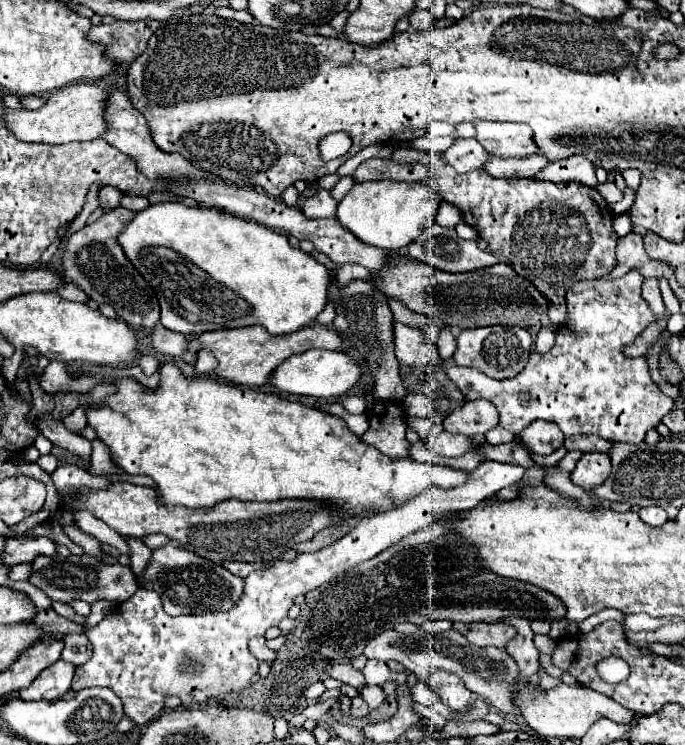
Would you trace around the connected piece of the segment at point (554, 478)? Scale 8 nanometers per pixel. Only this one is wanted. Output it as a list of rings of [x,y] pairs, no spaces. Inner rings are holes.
[[[555,467],[545,468],[547,475],[545,477],[545,484],[552,489],[573,497],[578,500],[580,509],[592,509],[596,502],[591,499],[589,493],[574,485],[570,480],[570,473],[558,470]]]

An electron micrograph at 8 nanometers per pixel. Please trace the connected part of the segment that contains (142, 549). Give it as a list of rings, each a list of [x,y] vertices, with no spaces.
[[[130,537],[130,539],[126,539],[126,541],[128,541],[130,549],[132,549],[132,555],[130,555],[130,569],[134,571],[134,575],[142,575],[144,567],[147,567],[148,563],[150,563],[152,551],[150,551],[140,539]]]

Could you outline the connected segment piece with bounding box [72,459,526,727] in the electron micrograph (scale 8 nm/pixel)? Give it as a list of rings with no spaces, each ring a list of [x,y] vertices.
[[[486,459],[478,469],[472,471],[470,479],[456,489],[430,487],[398,509],[360,519],[348,535],[330,547],[314,553],[300,553],[290,563],[274,561],[270,569],[250,573],[246,577],[242,599],[226,613],[170,617],[164,613],[158,593],[140,587],[98,625],[86,627],[86,637],[94,647],[94,655],[88,663],[76,667],[72,689],[112,689],[122,699],[124,715],[136,727],[144,727],[148,721],[160,715],[164,709],[164,699],[170,695],[178,697],[184,707],[190,707],[192,703],[200,705],[212,699],[220,701],[234,691],[242,691],[258,673],[258,659],[250,653],[248,641],[262,637],[268,627],[278,625],[286,617],[296,595],[306,595],[332,577],[346,573],[356,563],[372,559],[402,537],[432,525],[444,513],[476,507],[480,501],[490,499],[496,491],[520,483],[524,475],[524,467]]]

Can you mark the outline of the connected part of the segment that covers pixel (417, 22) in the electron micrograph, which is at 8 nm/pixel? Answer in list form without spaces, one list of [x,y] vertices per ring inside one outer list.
[[[414,9],[412,15],[410,15],[410,25],[416,29],[416,31],[426,31],[430,29],[434,23],[434,17],[430,15],[430,11],[424,11],[424,9]]]

